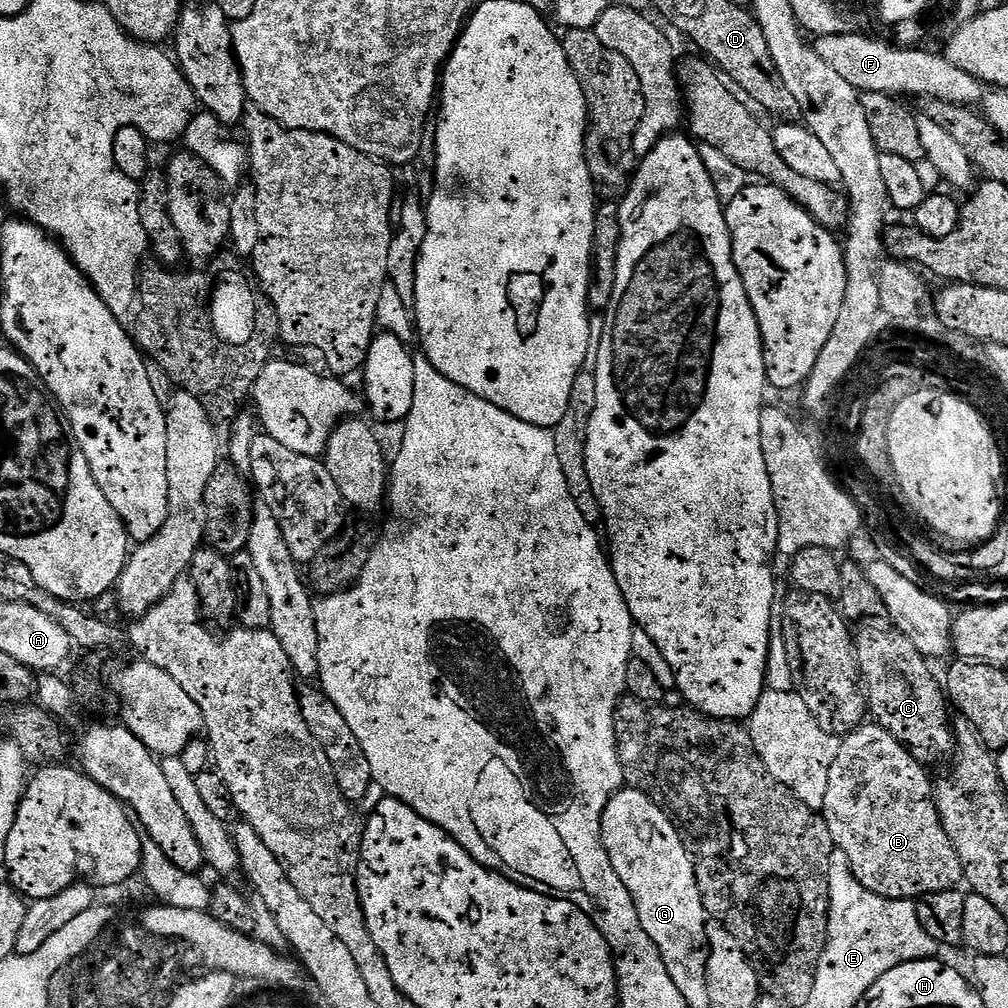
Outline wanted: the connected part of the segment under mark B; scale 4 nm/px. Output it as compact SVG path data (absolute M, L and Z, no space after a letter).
M865 722L859 728L855 728L854 731L843 737L838 746L838 754L834 754L834 766L830 766L830 779L826 782L826 802L824 803L822 815L826 826L830 826L832 843L838 851L846 854L848 865L854 874L854 878L858 878L858 882L862 882L862 886L866 886L866 890L870 890L879 896L885 896L887 900L919 898L931 892L951 892L959 889L961 887L960 884L964 880L962 862L958 858L958 854L954 850L954 846L942 826L940 815L936 809L936 802L933 799L934 780L933 777L928 777L928 770L925 765L919 764L909 754L906 746L902 746L902 742L898 742L898 738L894 738L894 734L890 734L881 724L875 722Z

